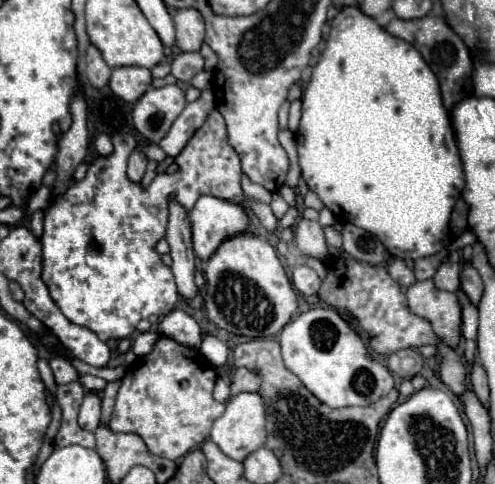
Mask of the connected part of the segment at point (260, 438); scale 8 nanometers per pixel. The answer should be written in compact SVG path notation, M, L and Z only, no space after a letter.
M238 393L226 403L226 411L222 417L218 417L212 425L210 439L234 461L244 461L244 457L258 447L264 445L266 441L266 415L264 415L264 405L262 397L258 393Z

